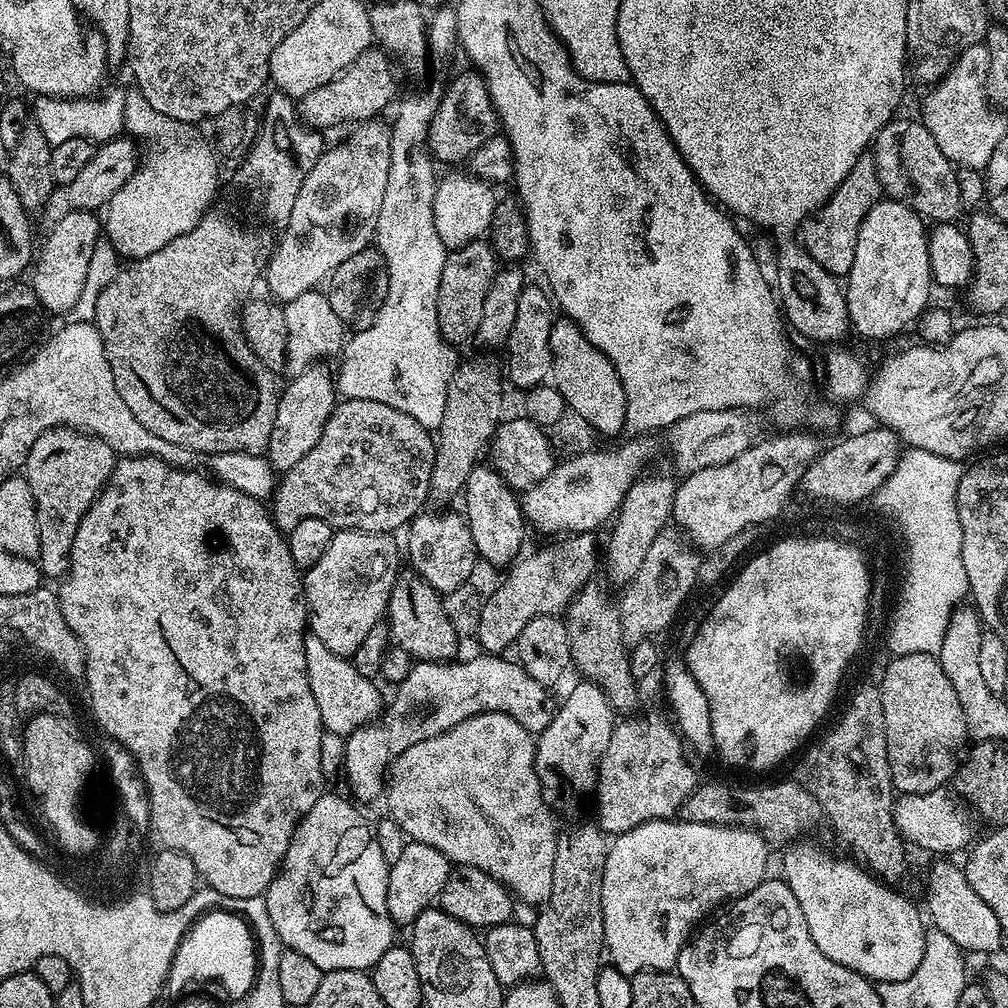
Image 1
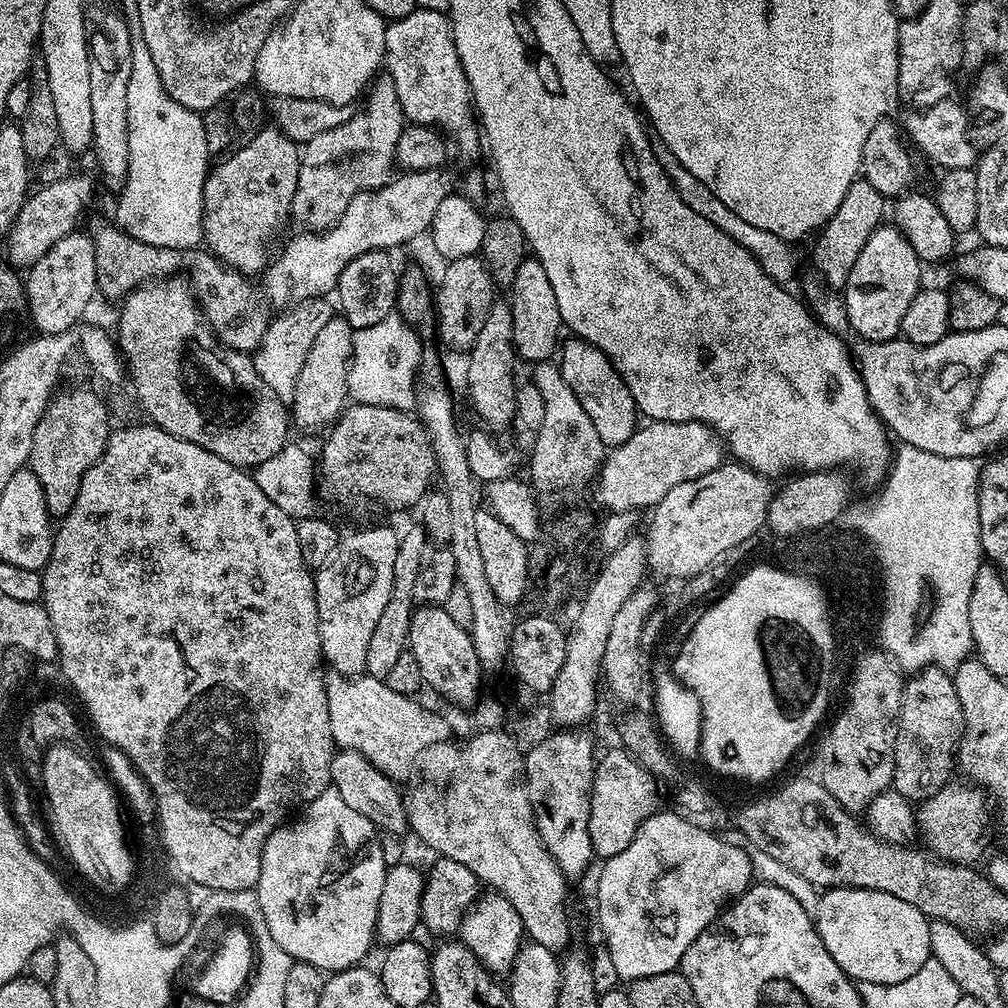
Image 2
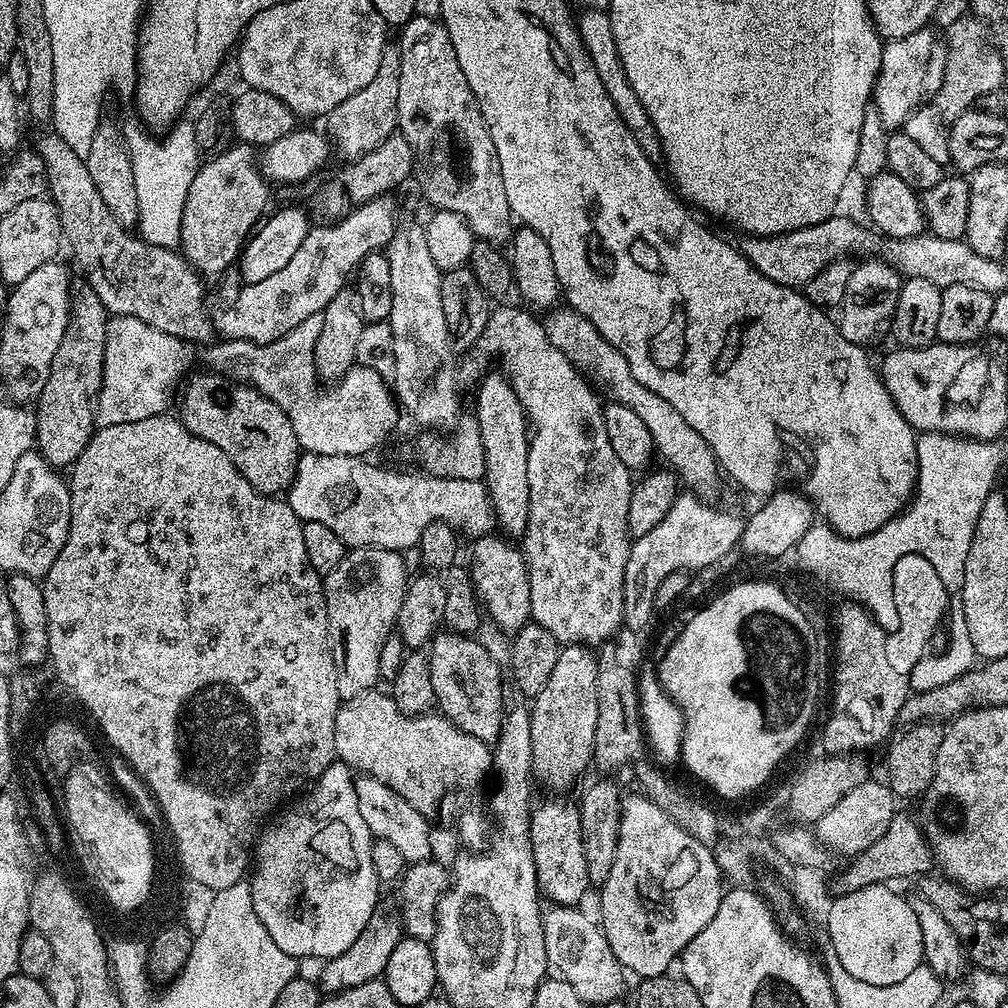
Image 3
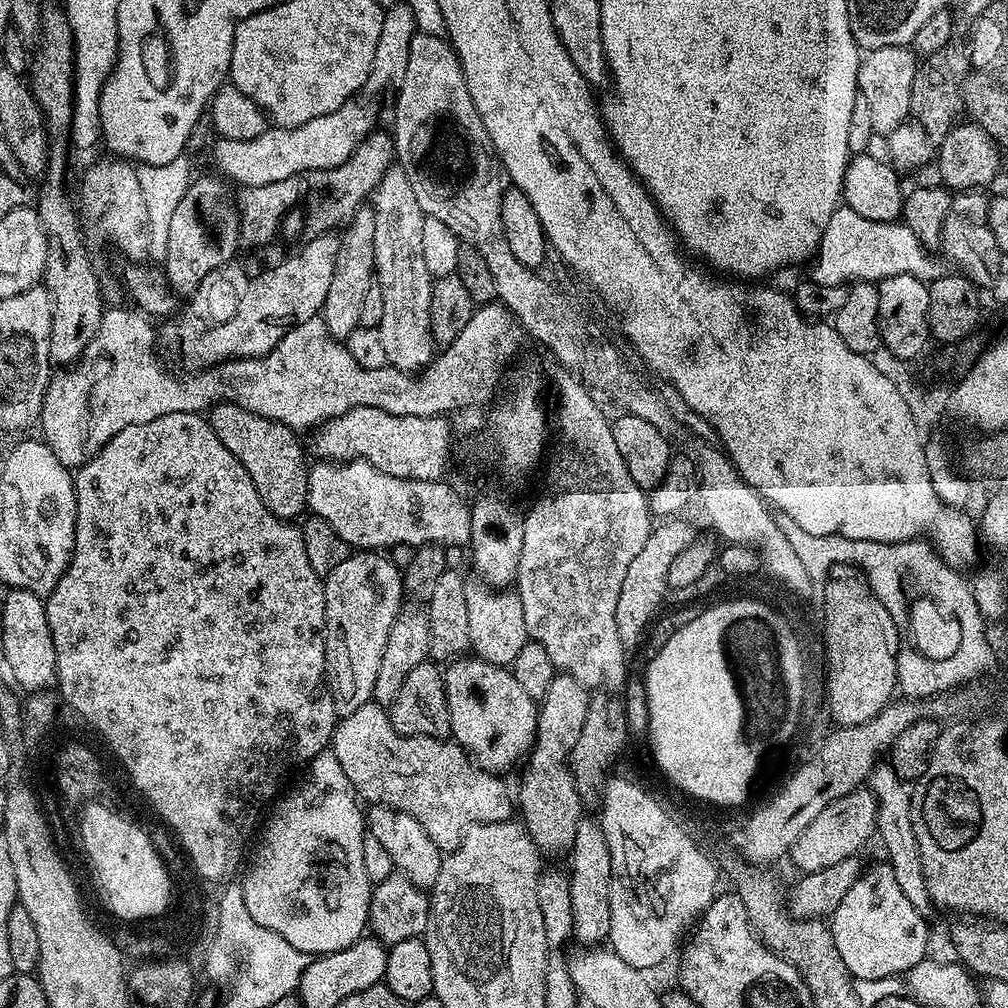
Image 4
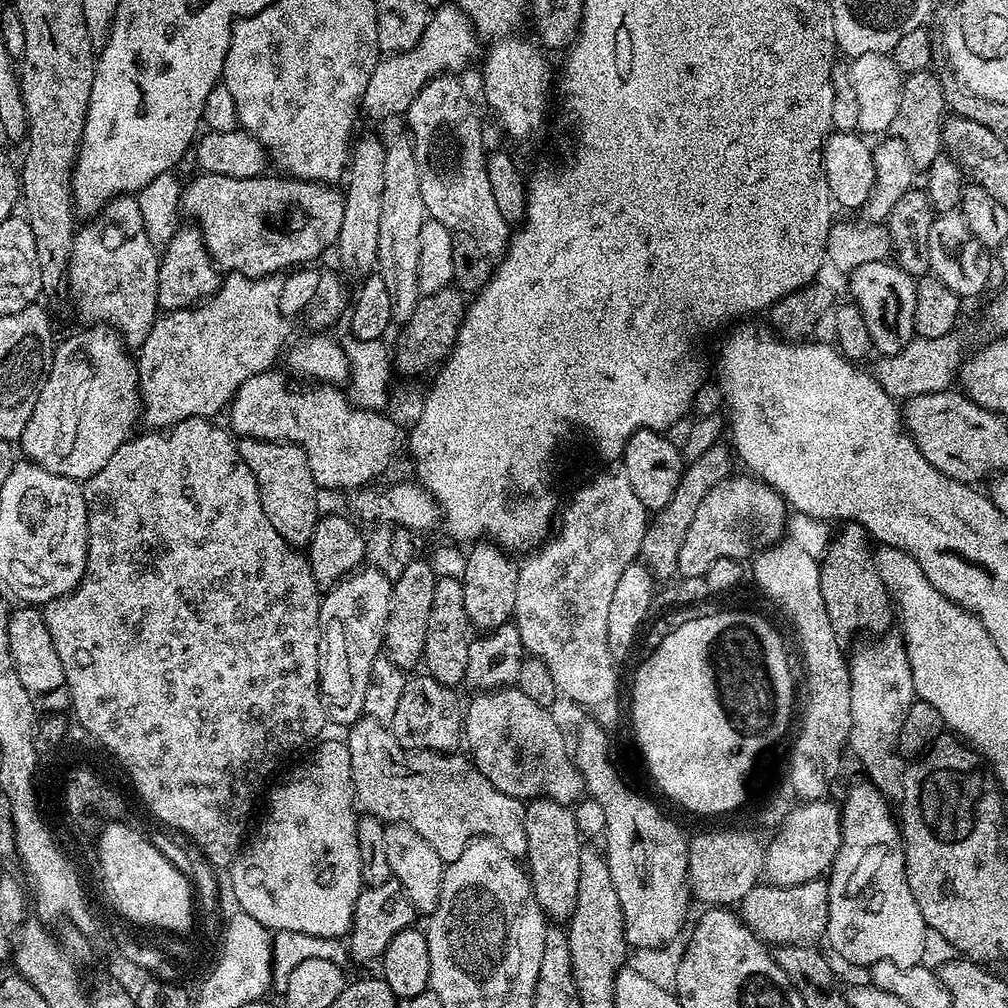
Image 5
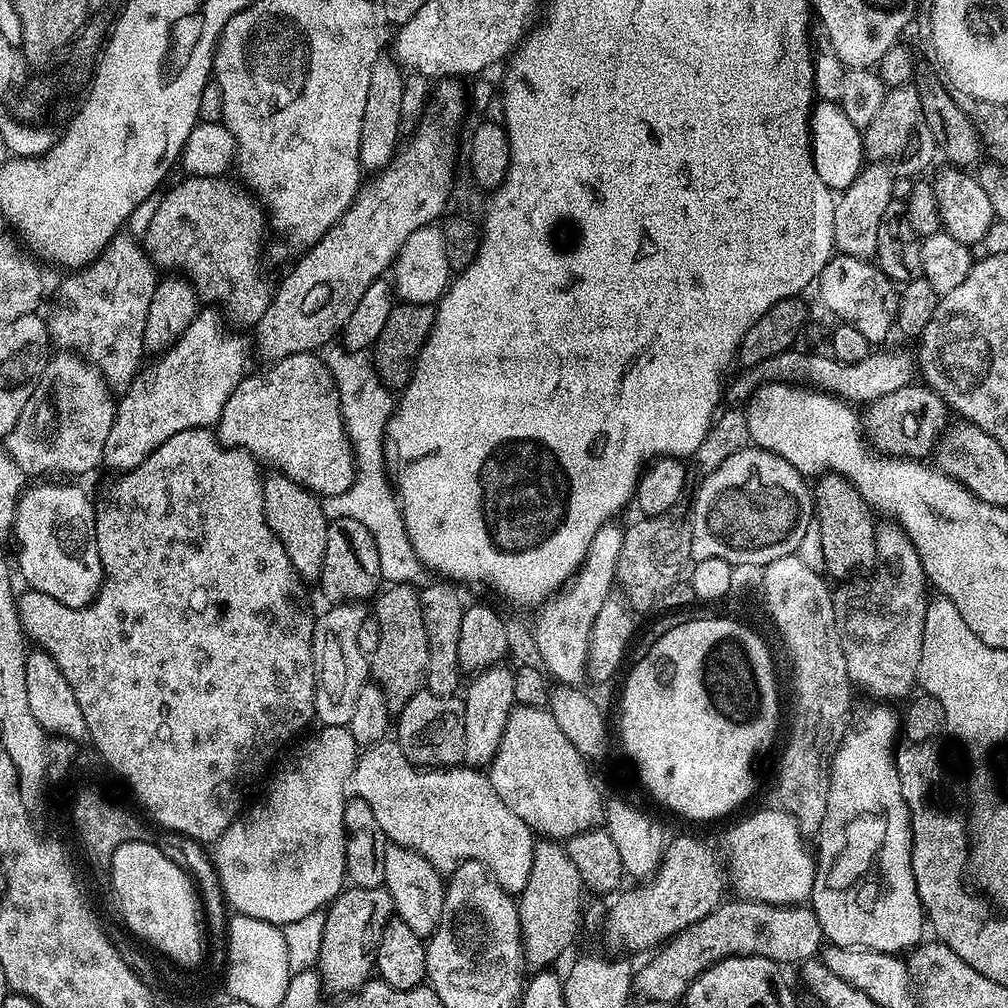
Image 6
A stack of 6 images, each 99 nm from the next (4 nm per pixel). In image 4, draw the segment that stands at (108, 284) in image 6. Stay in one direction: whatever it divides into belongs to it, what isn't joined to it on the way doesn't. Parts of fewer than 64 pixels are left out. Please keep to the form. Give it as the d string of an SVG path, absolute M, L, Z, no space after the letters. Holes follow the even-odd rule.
M123 158L107 159L96 160L85 170L84 177L80 180L79 211L85 221L93 220L97 230L122 255L129 256L127 258L129 261L143 261L148 255L150 218L142 195L142 185L138 183L138 171Z

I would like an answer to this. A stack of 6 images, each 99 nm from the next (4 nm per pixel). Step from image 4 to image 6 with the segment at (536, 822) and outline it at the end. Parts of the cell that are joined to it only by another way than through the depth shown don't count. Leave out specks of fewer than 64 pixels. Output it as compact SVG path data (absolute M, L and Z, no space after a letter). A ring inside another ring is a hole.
M540 838L530 868L530 878L518 893L520 932L524 936L524 958L533 969L544 970L571 946L580 932L580 892L578 866L570 862L563 843Z

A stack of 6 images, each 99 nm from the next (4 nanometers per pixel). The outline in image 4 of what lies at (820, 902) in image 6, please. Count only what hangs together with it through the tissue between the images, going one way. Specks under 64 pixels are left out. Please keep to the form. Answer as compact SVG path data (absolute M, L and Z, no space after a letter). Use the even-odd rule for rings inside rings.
M881 862L872 869L865 871L846 890L846 898L838 902L838 910L830 918L830 927L834 934L834 942L838 946L838 954L842 954L842 962L846 962L848 972L856 980L877 980L887 976L899 977L907 974L918 963L925 959L928 948L928 923L925 917L910 906L910 898L902 894L901 887L898 886L898 878L894 878L894 870L891 864Z

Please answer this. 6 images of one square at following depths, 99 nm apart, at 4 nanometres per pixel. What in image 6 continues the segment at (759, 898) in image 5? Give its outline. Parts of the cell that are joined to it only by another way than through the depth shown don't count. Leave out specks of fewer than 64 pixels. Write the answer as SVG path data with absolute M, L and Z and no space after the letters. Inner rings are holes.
M732 898L667 941L653 955L657 956L641 972L639 969L635 973L634 988L637 993L644 992L640 994L650 1000L683 1001L687 997L688 987L719 960L731 956L761 956L781 966L799 965L805 960L819 957L824 943L824 931L811 907Z

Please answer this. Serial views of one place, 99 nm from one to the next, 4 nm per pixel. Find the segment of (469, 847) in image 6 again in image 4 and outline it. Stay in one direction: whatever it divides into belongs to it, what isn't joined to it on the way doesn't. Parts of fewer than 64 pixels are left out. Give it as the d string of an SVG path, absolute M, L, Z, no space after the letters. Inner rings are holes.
M369 702L358 710L354 710L354 714L343 717L337 723L334 731L332 731L332 743L330 751L338 758L339 764L342 766L342 771L346 774L346 778L350 778L350 782L354 786L357 797L361 801L367 802L369 805L384 804L388 808L397 808L406 814L410 814L414 818L418 818L418 823L422 825L422 830L426 830L426 834L430 834L430 838L436 845L439 846L441 853L447 854L452 852L460 845L460 837L468 827L472 824L493 824L494 822L502 822L503 820L513 819L514 816L514 800L508 797L508 788L503 784L499 775L485 772L479 764L476 763L473 757L469 756L459 744L448 738L438 736L403 736L398 734L398 730L394 730L394 726L390 722L387 711L381 705L375 702Z

